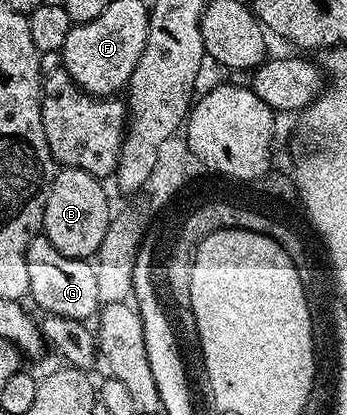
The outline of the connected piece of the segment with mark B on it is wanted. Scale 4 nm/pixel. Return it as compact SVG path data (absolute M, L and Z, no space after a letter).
M62 168L53 175L46 197L41 233L60 252L64 252L64 256L90 260L100 248L112 219L110 202L102 186L105 185L99 179L83 170Z

